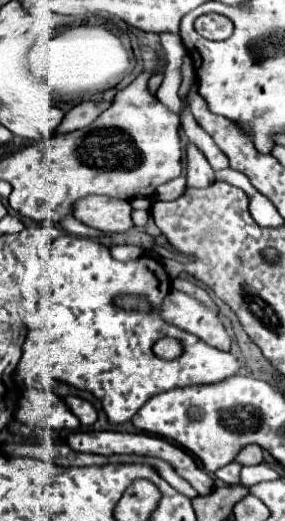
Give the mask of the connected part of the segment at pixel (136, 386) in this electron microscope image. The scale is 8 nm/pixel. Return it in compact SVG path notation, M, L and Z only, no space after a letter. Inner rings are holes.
M61 235L49 247L49 257L45 263L45 283L37 291L37 299L23 299L21 301L21 317L27 323L27 339L23 345L23 355L35 359L39 365L47 367L53 379L59 379L69 385L77 385L93 393L111 423L125 423L129 421L153 395L163 391L171 391L177 387L187 385L203 385L203 383L217 383L229 375L235 375L239 369L239 361L225 351L209 347L199 337L179 329L169 327L161 317L151 313L129 313L123 311L113 303L113 297L129 293L129 295L145 295L153 305L161 305L163 297L169 293L171 281L165 273L163 265L153 257L139 257L137 261L121 263L111 257L109 249L103 243L93 243L91 239ZM161 337L177 337L183 341L183 355L173 361L159 359L151 347Z

